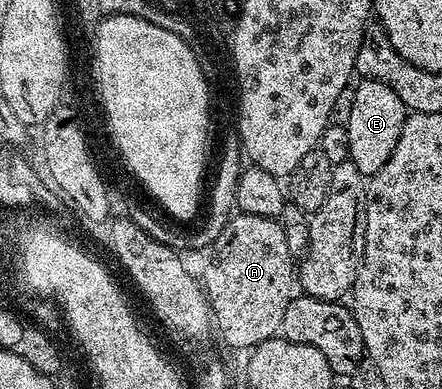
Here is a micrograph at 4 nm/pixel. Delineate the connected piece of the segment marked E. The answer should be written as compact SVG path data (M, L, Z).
M362 79L355 87L355 103L351 105L351 118L346 122L349 139L349 158L359 166L359 174L371 177L391 158L391 150L395 150L395 142L399 142L399 134L403 134L403 122L407 110L403 102L399 102L399 94L378 80Z

